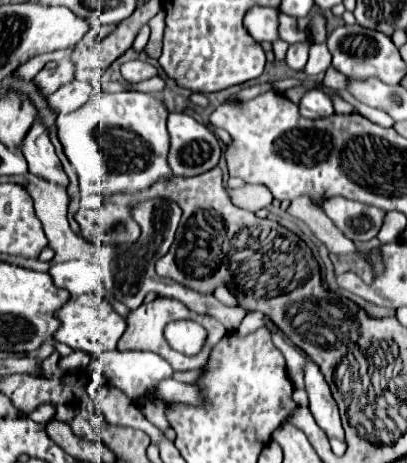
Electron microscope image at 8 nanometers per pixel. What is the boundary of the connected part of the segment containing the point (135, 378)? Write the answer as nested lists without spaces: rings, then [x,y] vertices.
[[[105,352],[93,361],[113,386],[133,402],[155,392],[155,382],[171,378],[173,368],[155,352]]]

